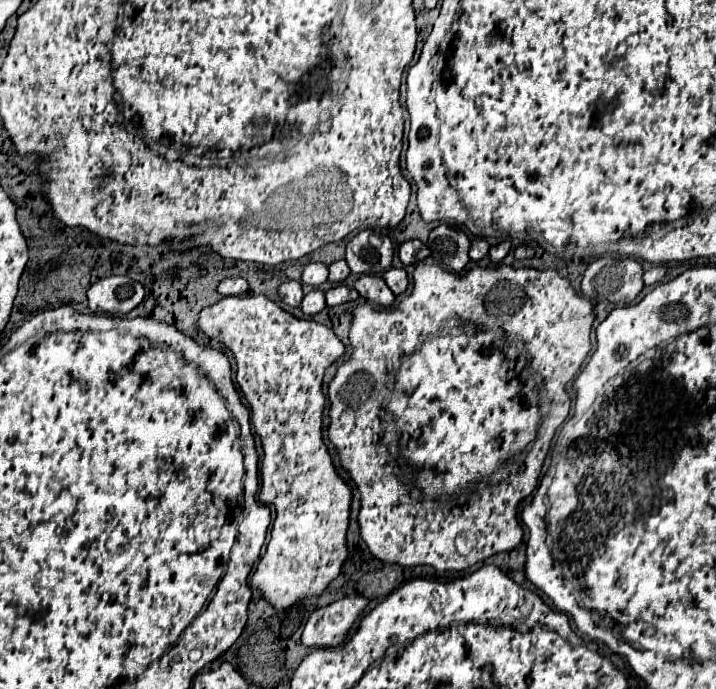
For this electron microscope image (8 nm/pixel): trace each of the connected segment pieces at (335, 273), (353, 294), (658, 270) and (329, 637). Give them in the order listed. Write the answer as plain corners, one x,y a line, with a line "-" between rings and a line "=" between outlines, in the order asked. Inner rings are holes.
338,260
334,264
330,264
330,276
328,276
328,282
332,284
338,284
338,282
344,282
346,278
350,276
350,268
344,260
=
334,286
326,292
326,304
328,306
340,306
340,304
346,304
346,302
352,302
352,300
358,300
358,292
350,286
=
652,266
648,272
644,272
644,284
650,286
650,284
658,284
666,274
666,268
664,266
=
350,596
350,598
342,598
338,602
332,602
330,606
314,610
306,622
306,628
302,634
302,644
310,646
310,648
340,646
346,640
356,618
368,606
368,602
370,602
368,598

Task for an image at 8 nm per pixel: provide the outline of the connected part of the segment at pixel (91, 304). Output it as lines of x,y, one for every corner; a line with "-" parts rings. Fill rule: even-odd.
108,276
88,288
88,308
92,314
128,314
142,298
142,284
126,276

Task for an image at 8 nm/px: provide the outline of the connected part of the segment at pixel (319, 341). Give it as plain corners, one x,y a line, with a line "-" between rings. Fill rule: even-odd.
226,296
200,312
198,330
202,330
208,338
222,342
234,354
236,382
250,404
252,424
262,442
264,458
258,498
262,504
274,506
276,520
266,554
252,574
250,586
258,590
274,610
282,612
302,600
318,598
326,586
342,574
348,560
346,532
350,522
352,488
336,472
328,446
322,438
322,416
326,404
322,378
326,368
344,356
346,348
330,328
314,320
300,320
266,296

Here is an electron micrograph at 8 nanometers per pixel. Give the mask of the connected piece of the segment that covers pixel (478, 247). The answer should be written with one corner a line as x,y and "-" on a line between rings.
476,240
472,242
472,248
470,248
470,260
478,262
482,258
488,256
488,250
490,250
490,244
486,240

